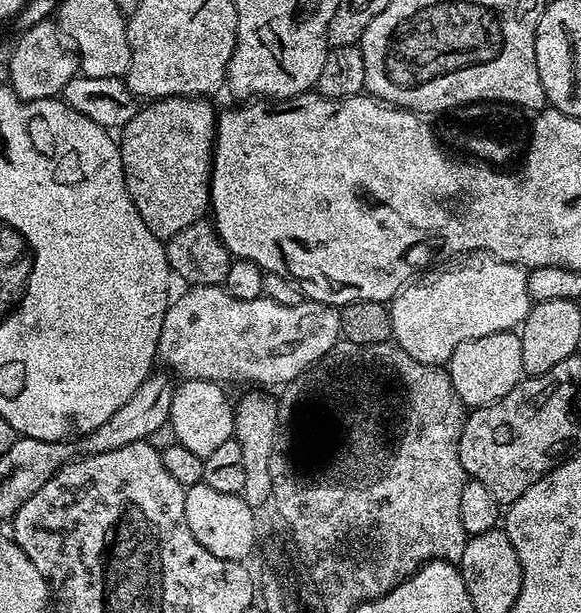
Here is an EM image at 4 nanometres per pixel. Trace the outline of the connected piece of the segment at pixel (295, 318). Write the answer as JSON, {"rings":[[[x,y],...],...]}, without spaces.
{"rings":[[[194,286],[186,291],[190,292],[184,293],[178,301],[175,299],[166,309],[164,322],[160,326],[157,359],[161,361],[161,363],[163,360],[164,363],[170,364],[171,370],[169,369],[169,371],[171,373],[179,372],[179,377],[188,380],[213,380],[215,382],[227,382],[226,380],[234,380],[237,376],[247,376],[250,380],[263,380],[266,384],[285,386],[289,384],[290,381],[295,380],[301,372],[305,372],[307,368],[311,368],[324,354],[328,354],[328,350],[332,350],[332,346],[337,344],[340,339],[341,322],[339,320],[339,313],[328,304],[305,302],[300,305],[286,306],[281,305],[280,302],[272,301],[267,298],[237,300],[232,293],[227,292],[225,287],[222,286]]]}

